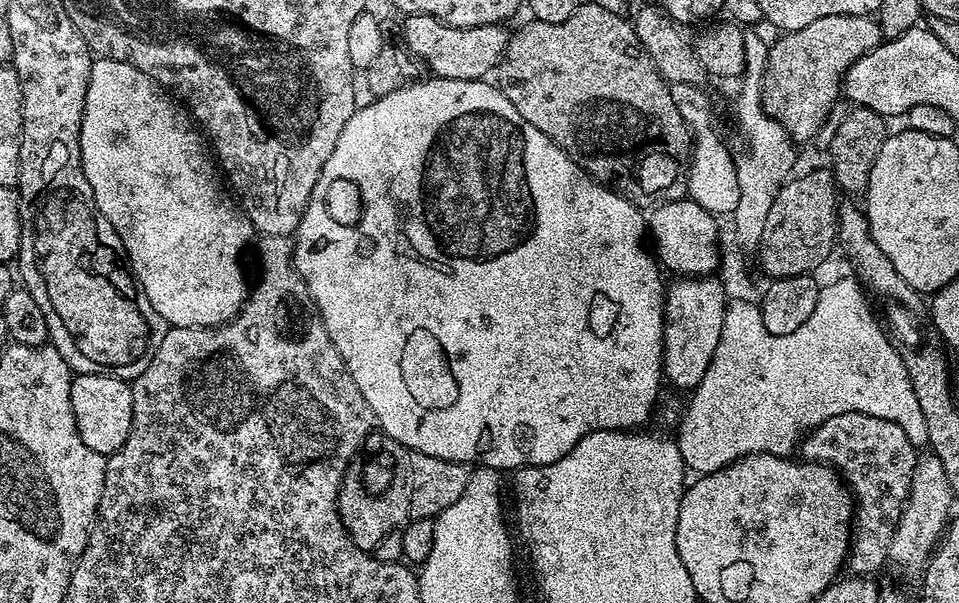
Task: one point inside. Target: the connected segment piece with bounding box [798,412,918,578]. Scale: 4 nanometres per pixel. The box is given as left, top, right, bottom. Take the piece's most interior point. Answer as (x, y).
(876, 459)

